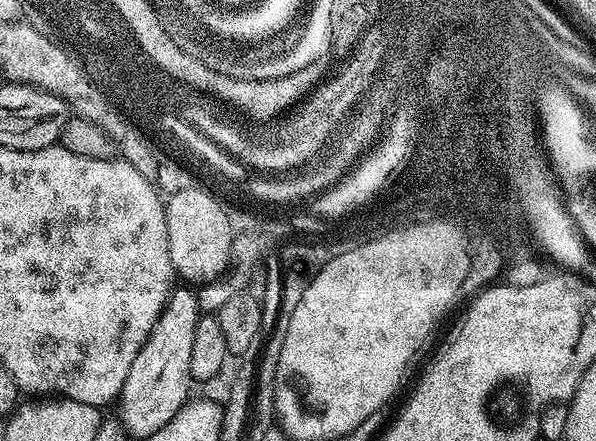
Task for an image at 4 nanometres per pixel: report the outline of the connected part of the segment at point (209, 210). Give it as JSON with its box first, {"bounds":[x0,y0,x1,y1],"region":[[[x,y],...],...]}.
{"bounds":[164,192,233,286],"region":[[[182,192],[168,198],[164,205],[166,214],[166,234],[170,246],[170,262],[173,273],[177,277],[182,276],[189,285],[201,286],[217,280],[225,275],[231,262],[233,228],[230,226],[229,209],[227,207],[213,204],[208,196],[200,195],[198,192]]]}

